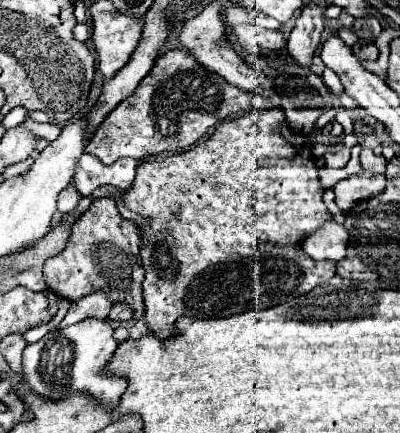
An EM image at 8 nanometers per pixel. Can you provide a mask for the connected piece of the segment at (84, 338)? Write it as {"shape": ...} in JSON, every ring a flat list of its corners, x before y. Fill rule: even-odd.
{"shape":[[85,319,81,323,59,329,57,333,45,335,41,341,27,345,23,353,23,379,27,381,31,393,45,397,49,401,59,401,71,393,87,393,101,389,101,395,91,395,107,411,119,405,121,393,127,389,127,379,111,375,105,367,109,365,117,341,113,339,113,325,105,319]]}

